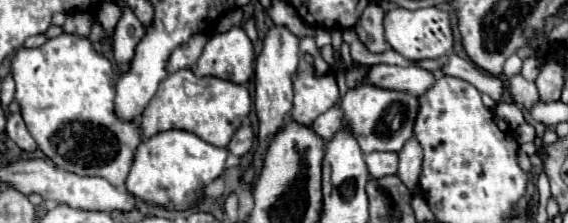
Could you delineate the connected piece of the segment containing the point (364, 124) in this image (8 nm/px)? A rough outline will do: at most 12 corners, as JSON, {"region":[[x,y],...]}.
{"region":[[371,83],[341,99],[363,153],[413,135],[419,99]]}

